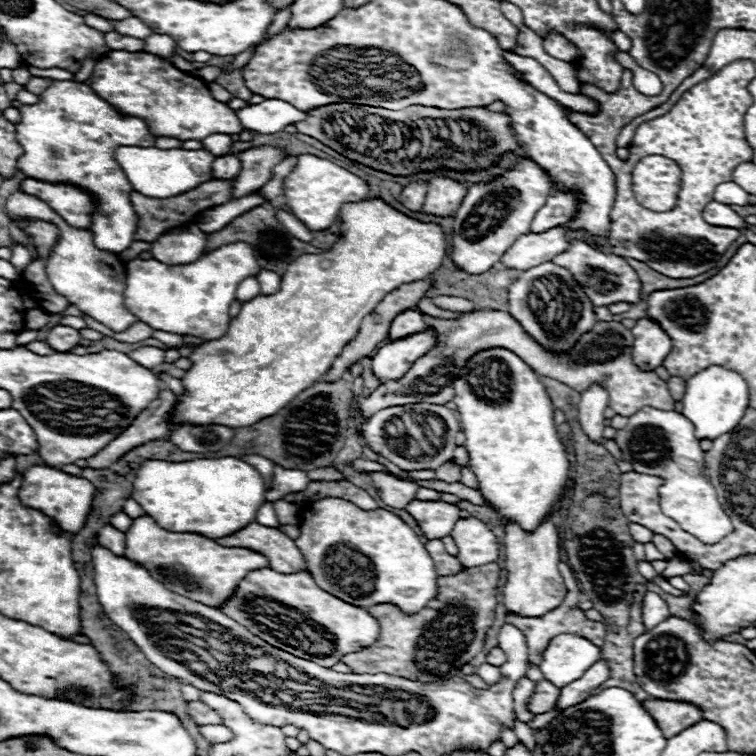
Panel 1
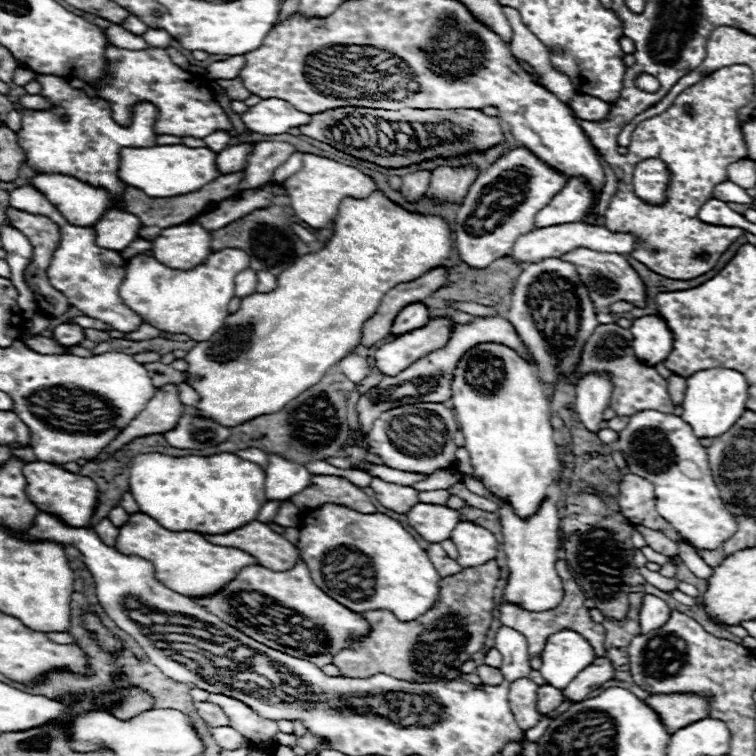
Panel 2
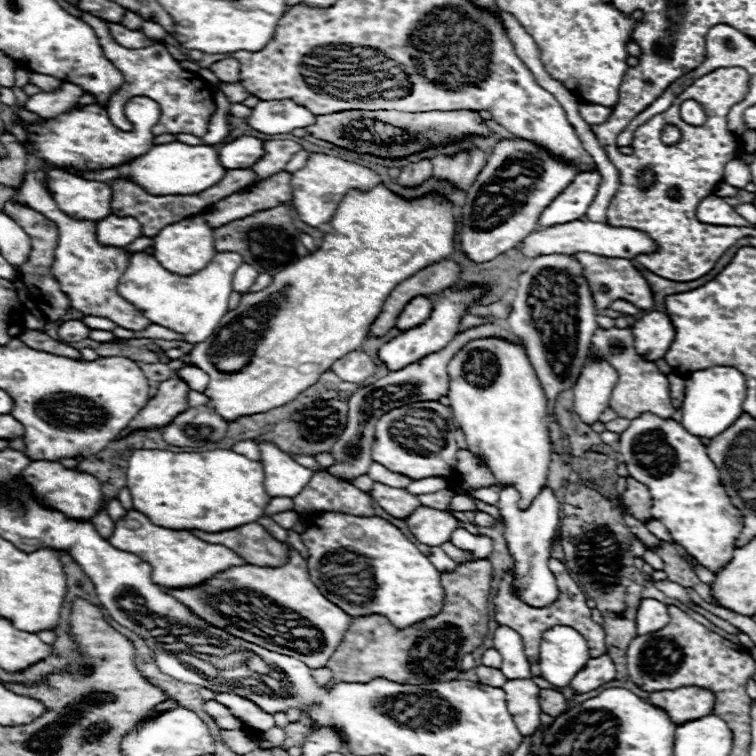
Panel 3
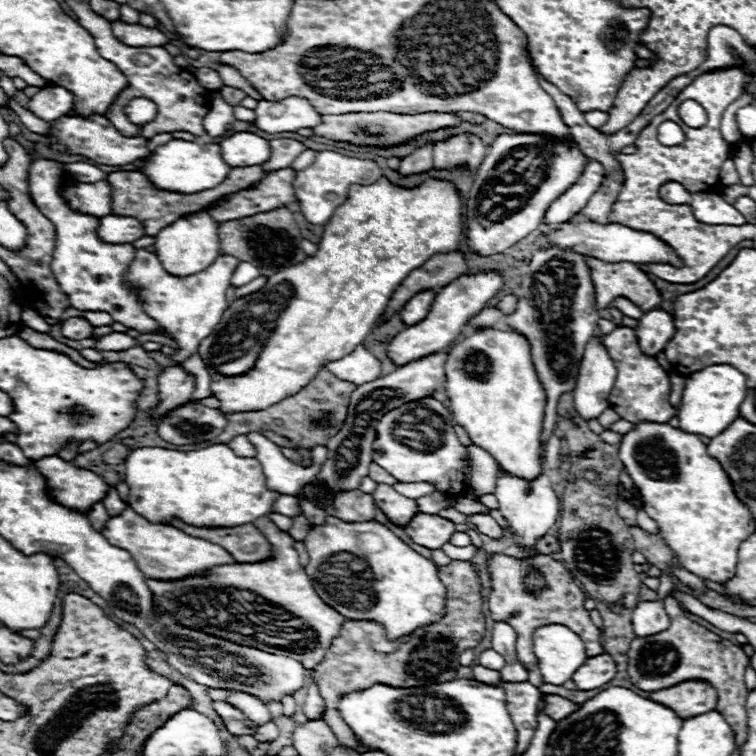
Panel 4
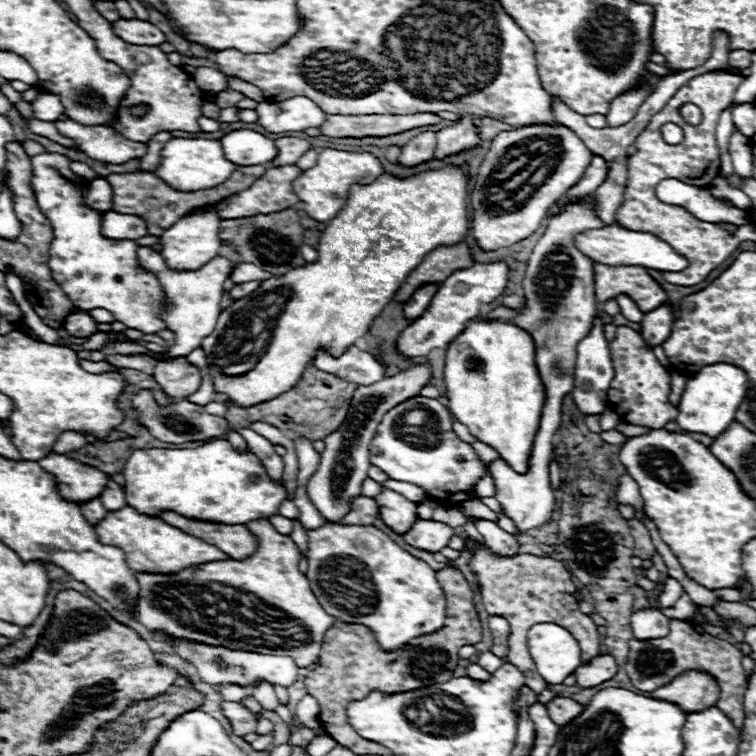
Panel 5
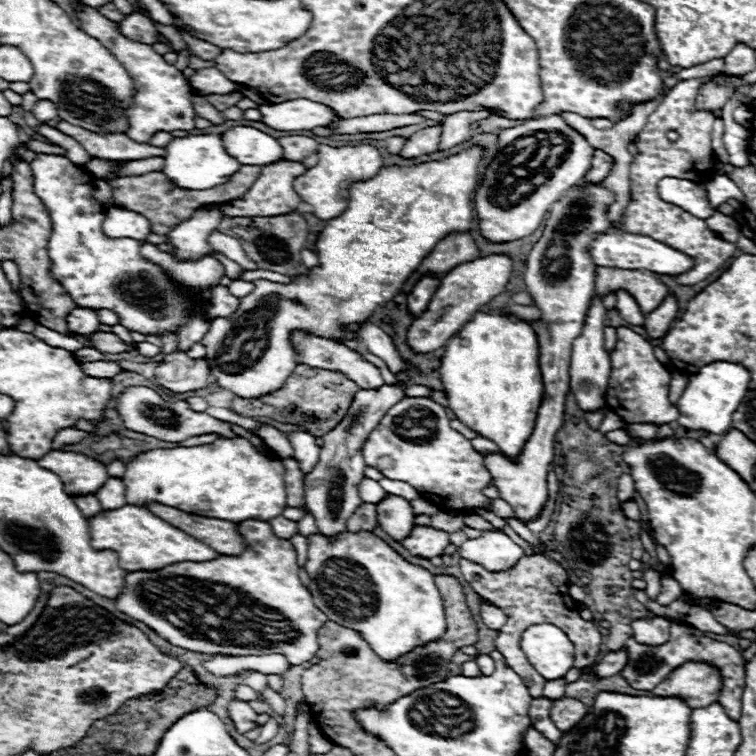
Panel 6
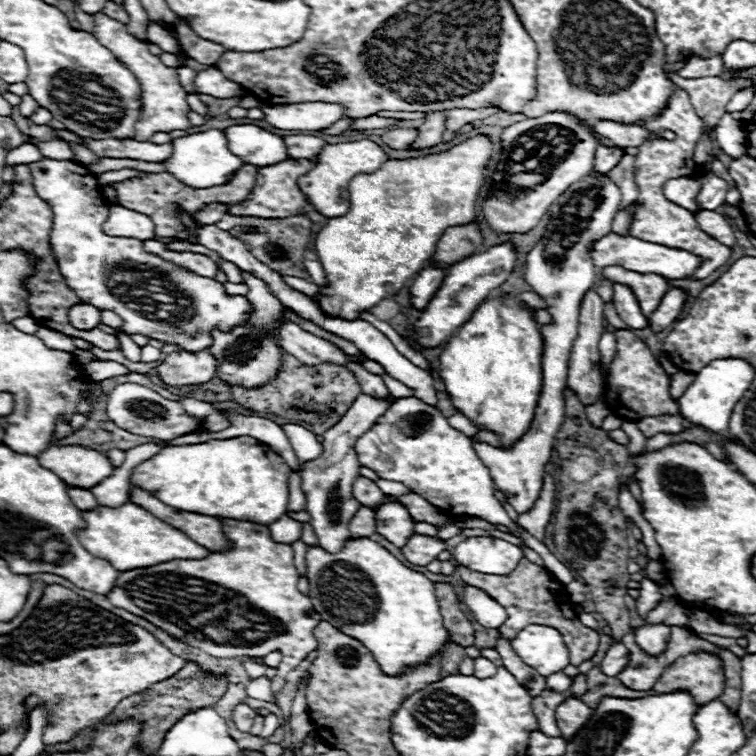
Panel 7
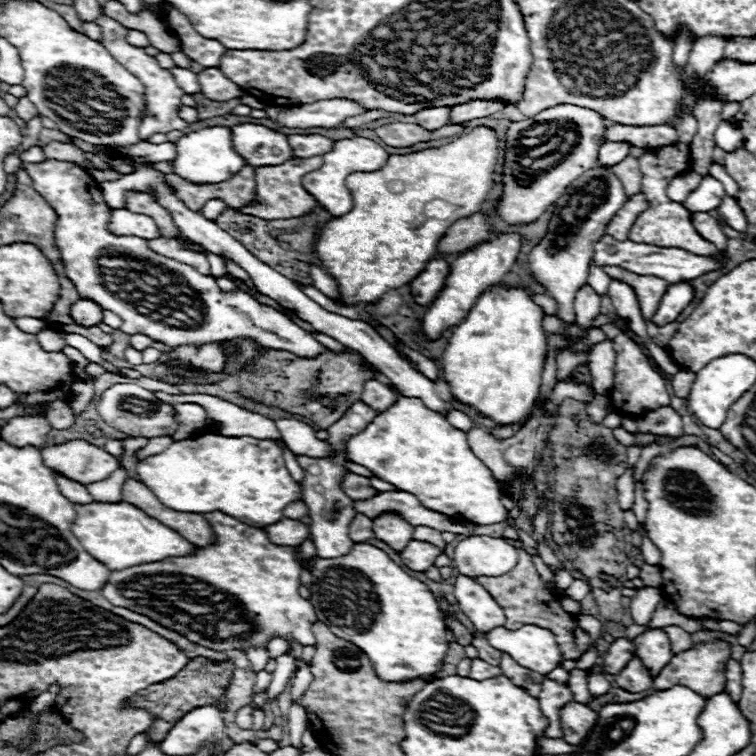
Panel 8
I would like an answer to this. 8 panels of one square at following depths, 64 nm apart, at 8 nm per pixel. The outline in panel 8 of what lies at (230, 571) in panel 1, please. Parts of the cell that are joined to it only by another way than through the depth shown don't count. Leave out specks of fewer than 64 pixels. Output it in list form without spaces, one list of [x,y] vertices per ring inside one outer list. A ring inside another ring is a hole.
[[[128,502],[76,504],[76,524],[72,524],[72,534],[80,540],[88,554],[96,556],[96,560],[108,564],[112,570],[122,570],[142,562],[156,562],[170,556],[186,556],[194,548],[194,544],[184,540],[178,532]]]

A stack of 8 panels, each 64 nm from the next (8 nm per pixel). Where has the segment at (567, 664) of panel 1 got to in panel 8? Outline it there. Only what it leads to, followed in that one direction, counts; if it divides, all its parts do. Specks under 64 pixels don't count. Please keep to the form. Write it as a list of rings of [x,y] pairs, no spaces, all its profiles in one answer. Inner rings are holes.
[[[532,624],[518,630],[494,628],[488,634],[488,644],[498,652],[508,652],[516,664],[538,674],[548,674],[564,660],[554,642],[554,634]]]

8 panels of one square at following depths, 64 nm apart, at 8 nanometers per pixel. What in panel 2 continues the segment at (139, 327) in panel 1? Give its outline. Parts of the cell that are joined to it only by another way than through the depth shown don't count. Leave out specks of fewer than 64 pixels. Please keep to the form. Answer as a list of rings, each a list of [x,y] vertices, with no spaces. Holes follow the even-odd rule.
[[[142,324],[138,330],[134,332],[128,332],[124,336],[126,340],[150,340],[150,338],[166,338],[166,340],[174,340],[178,342],[186,342],[190,340],[188,336],[184,334],[172,334],[172,332],[164,332],[164,330],[158,330],[154,326],[148,326],[148,324]]]

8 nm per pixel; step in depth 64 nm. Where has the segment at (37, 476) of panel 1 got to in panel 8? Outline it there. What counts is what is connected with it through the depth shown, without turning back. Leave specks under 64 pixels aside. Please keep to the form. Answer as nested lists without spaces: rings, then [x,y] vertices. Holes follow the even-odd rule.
[[[68,440],[64,444],[48,446],[42,450],[42,456],[48,468],[54,468],[80,484],[106,480],[120,468],[120,462],[112,454],[86,440]]]

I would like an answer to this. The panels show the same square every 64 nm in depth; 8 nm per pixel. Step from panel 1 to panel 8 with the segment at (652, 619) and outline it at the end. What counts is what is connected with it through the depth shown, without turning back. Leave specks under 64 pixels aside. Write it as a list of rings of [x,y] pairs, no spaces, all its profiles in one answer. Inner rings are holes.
[[[660,628],[640,634],[636,638],[636,646],[638,646],[636,654],[640,656],[644,668],[652,672],[652,680],[660,674],[660,668],[664,668],[664,664],[668,664],[668,660],[674,656],[670,648],[670,640],[666,632]]]

